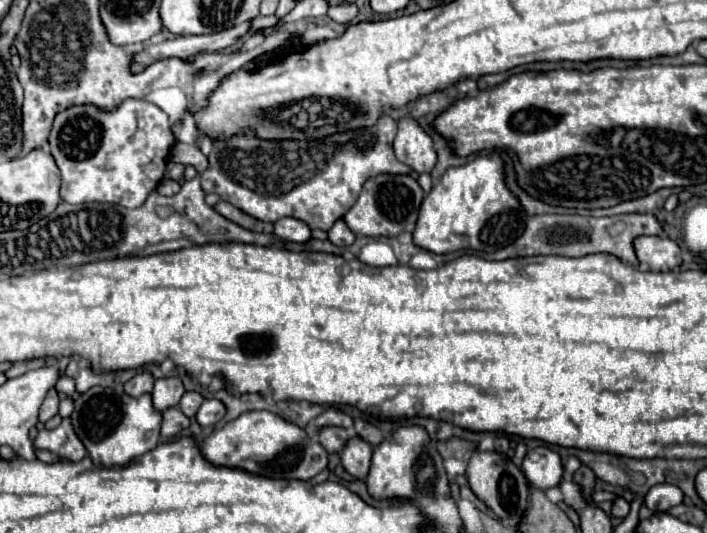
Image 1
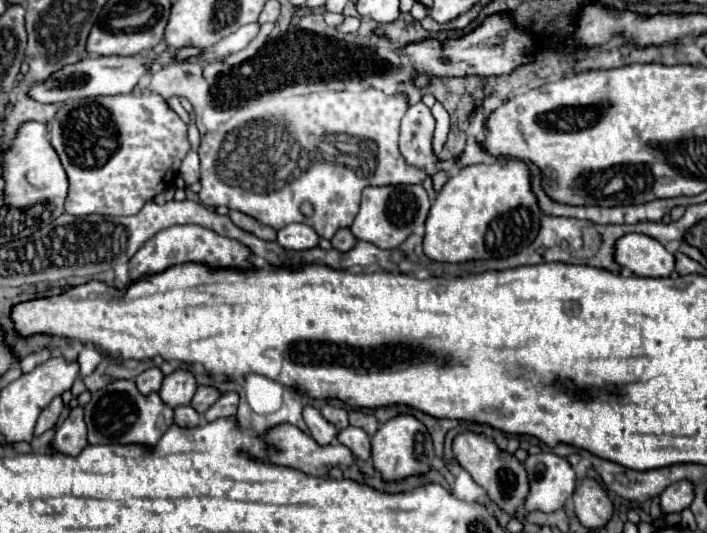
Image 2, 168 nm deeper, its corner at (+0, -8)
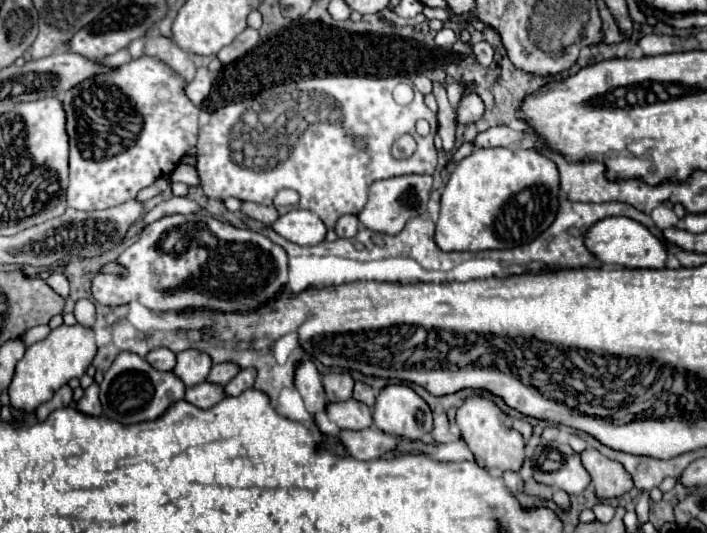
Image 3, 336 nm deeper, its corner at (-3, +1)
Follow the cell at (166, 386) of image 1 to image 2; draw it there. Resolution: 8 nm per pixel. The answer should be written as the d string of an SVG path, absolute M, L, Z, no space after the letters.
M175 370L173 374L167 374L163 378L163 386L159 390L159 396L163 398L163 402L171 408L189 404L193 394L197 390L197 382L193 372L189 370Z

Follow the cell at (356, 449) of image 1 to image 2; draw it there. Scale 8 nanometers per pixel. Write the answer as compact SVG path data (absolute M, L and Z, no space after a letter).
M347 426L345 430L339 430L337 440L341 444L345 444L347 448L351 448L357 460L369 460L371 444L369 444L369 436L365 430L361 430L357 426Z

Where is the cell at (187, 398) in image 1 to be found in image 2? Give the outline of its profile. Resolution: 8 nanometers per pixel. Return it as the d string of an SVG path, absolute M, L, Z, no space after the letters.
M199 386L193 400L191 400L191 406L199 414L203 414L211 404L215 404L219 400L219 396L221 396L221 392L215 386Z

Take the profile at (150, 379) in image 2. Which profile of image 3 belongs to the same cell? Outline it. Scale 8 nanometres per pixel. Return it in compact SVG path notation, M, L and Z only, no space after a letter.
M154 349L146 355L146 361L156 371L172 371L174 365L176 365L176 355L170 349Z

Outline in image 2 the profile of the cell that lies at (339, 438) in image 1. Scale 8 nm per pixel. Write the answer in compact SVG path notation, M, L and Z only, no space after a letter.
M305 406L303 408L303 420L305 420L313 440L321 446L331 444L331 440L337 436L337 428L331 422L327 422L315 406Z

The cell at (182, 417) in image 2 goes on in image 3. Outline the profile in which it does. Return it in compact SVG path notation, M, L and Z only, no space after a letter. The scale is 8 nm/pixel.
M208 381L186 389L186 401L198 409L210 409L212 405L224 399L224 389L220 385L212 385Z

